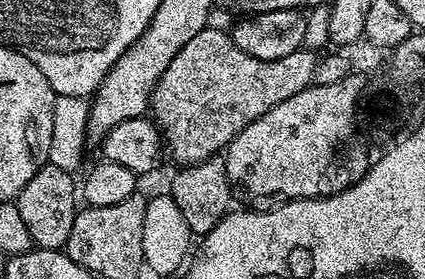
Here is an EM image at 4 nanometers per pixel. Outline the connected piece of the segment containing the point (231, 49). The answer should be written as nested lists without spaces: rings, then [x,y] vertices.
[[[208,28],[197,32],[197,36],[193,36],[193,40],[189,40],[189,44],[185,44],[177,52],[177,56],[173,56],[173,60],[169,64],[169,68],[165,68],[165,72],[159,78],[159,82],[155,86],[155,91],[151,93],[151,105],[149,107],[150,117],[156,126],[159,127],[159,133],[162,134],[165,143],[166,153],[171,154],[171,158],[180,167],[192,166],[198,162],[204,162],[207,158],[216,157],[220,152],[226,151],[227,146],[232,140],[238,136],[245,128],[249,128],[249,124],[253,124],[253,120],[257,120],[257,116],[265,116],[265,112],[269,112],[269,108],[277,108],[277,104],[281,104],[281,100],[289,100],[289,96],[297,96],[297,92],[301,92],[307,86],[312,85],[315,80],[315,63],[317,54],[314,50],[300,48],[289,52],[289,56],[281,56],[277,60],[261,60],[257,56],[249,56],[249,52],[245,52],[235,43],[234,37],[230,33],[227,34],[223,30],[214,30]]]

